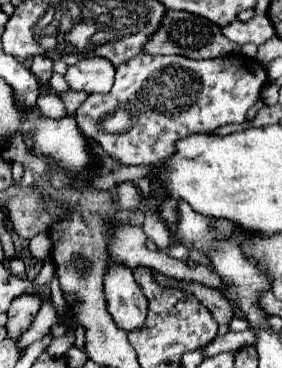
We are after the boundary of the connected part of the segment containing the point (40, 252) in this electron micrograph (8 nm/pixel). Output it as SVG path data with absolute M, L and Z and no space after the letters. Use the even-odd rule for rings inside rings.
M42 232L30 240L30 252L34 258L44 260L50 256L50 250L52 250L52 244L50 244L50 236L46 232Z

